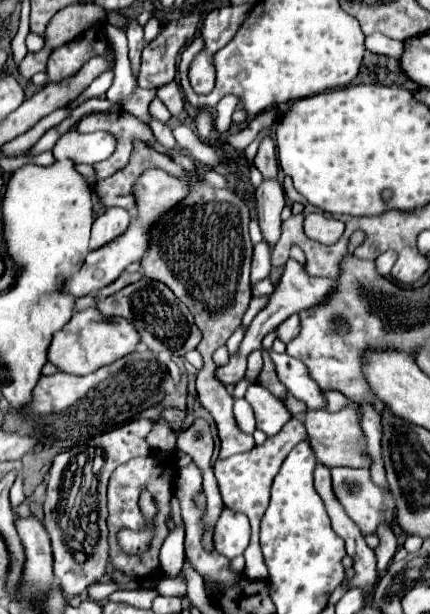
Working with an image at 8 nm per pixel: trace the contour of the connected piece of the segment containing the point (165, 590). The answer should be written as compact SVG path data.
M164 578L156 584L156 590L160 596L178 596L178 594L186 594L186 582L178 580L178 578Z

